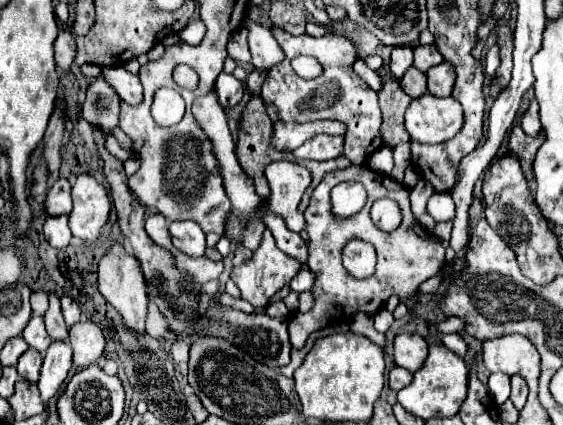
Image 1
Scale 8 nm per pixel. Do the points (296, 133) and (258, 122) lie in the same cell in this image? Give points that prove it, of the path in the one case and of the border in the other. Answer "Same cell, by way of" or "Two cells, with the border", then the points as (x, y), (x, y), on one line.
Two cells, with the border (273, 123), (274, 134), (272, 135), (271, 140), (272, 145), (277, 150), (293, 152)

